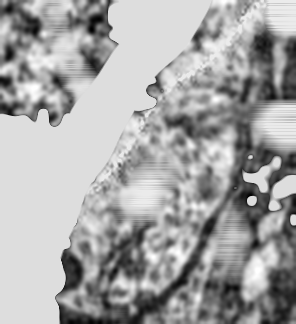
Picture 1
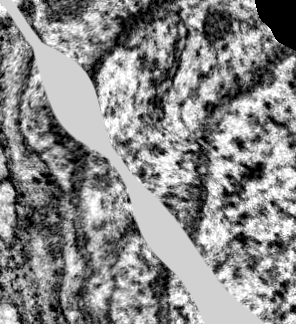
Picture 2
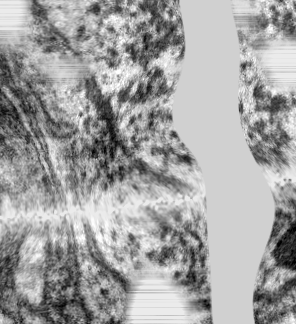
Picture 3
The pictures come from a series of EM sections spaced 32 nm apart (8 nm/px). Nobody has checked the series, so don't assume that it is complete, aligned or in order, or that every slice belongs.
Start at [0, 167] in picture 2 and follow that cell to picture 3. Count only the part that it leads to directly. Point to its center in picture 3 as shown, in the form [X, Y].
[32, 263]

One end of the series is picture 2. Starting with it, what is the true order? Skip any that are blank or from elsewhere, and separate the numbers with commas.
2, 1, 3

